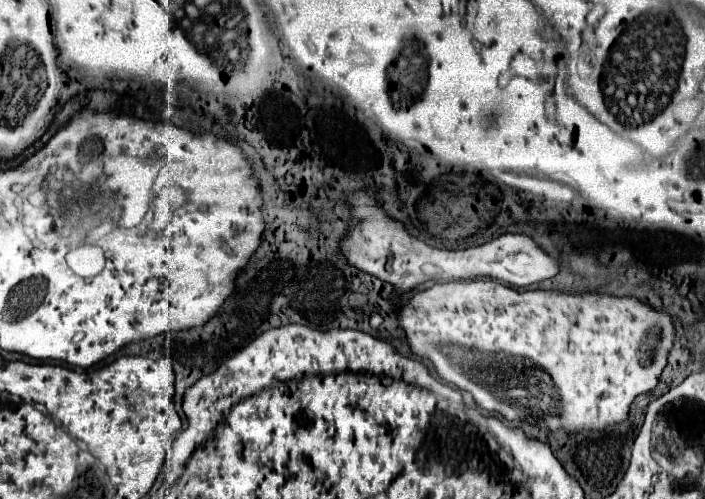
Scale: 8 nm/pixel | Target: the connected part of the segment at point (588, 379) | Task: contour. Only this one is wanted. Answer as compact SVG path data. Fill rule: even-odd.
M478 280L478 282L466 282L466 284L464 282L440 282L440 284L436 284L436 286L432 286L432 288L424 290L424 292L416 292L404 306L400 306L400 310L396 312L396 318L398 318L398 326L406 334L406 344L410 348L410 352L414 356L418 356L418 358L428 358L442 380L446 380L450 384L456 384L460 390L472 394L474 402L480 408L488 410L490 414L502 414L510 422L514 422L514 420L536 422L538 428L544 430L544 432L556 432L556 430L564 430L568 434L574 434L574 432L606 432L610 426L626 422L628 416L630 416L632 402L640 394L648 394L650 390L654 390L658 386L660 374L668 366L668 354L670 354L670 350L672 350L672 346L676 342L674 318L670 314L666 314L666 312L654 310L650 304L646 304L646 302L634 298L634 296L610 296L610 294L596 294L596 292L566 294L566 292L560 292L560 290L528 290L524 292L514 287L500 284L500 282L492 282L492 280ZM652 326L660 328L658 356L656 356L656 360L652 362L650 368L642 368L638 364L638 358L636 358L637 346L640 344L640 338Z

